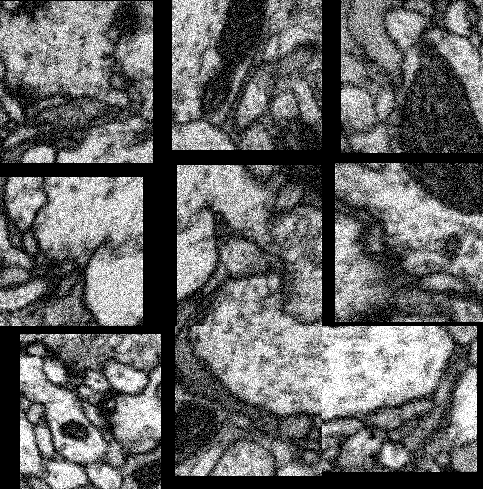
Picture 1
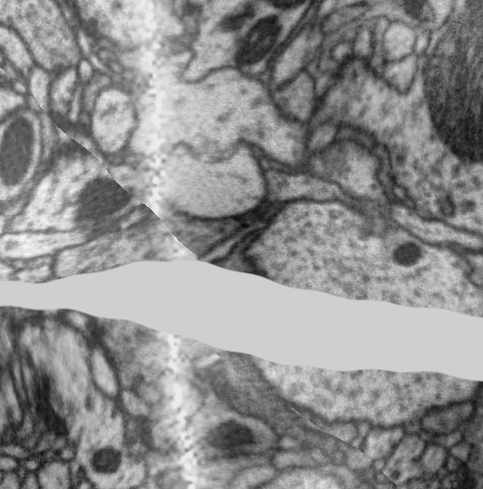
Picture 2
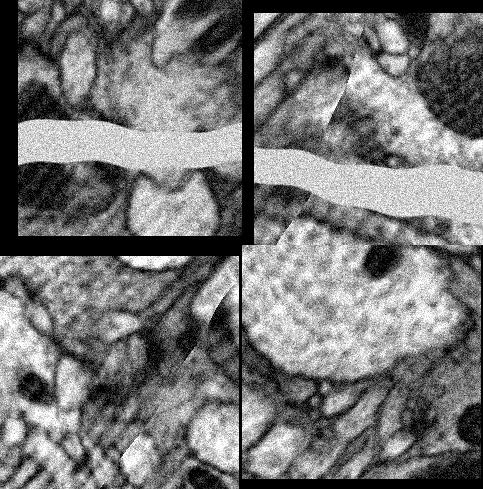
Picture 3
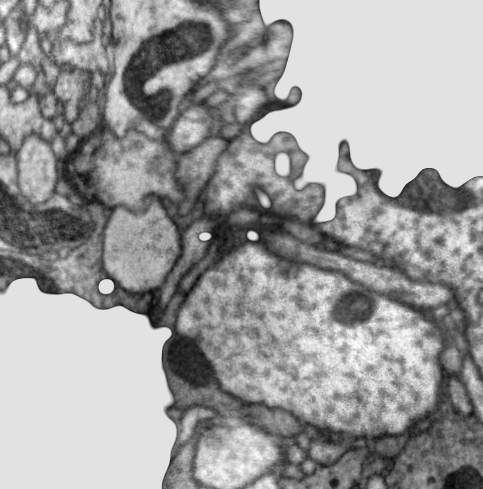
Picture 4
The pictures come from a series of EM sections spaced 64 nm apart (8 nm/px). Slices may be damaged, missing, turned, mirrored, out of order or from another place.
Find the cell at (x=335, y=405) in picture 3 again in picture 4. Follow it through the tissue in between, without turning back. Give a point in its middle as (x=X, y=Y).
(x=323, y=452)

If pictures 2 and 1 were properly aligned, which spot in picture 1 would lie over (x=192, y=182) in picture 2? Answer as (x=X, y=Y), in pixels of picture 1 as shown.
(x=111, y=292)

